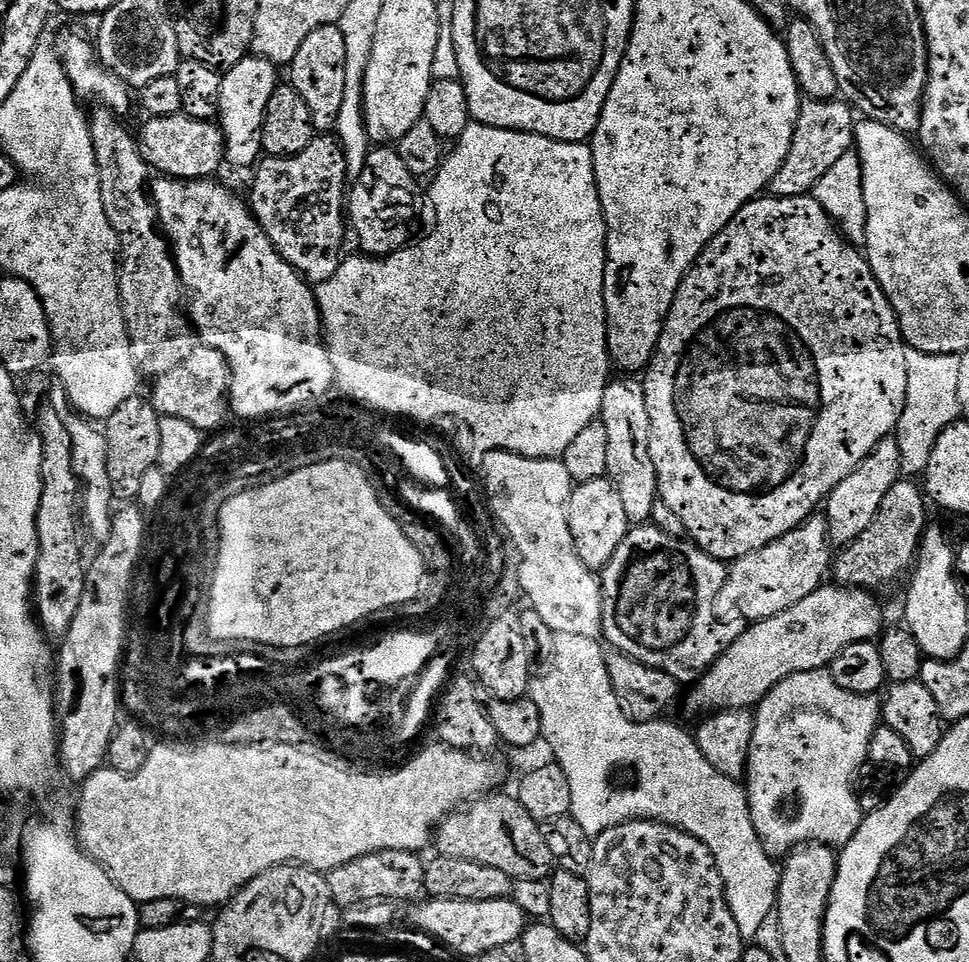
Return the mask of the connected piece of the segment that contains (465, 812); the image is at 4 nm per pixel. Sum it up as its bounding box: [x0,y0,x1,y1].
[434,794,554,881]

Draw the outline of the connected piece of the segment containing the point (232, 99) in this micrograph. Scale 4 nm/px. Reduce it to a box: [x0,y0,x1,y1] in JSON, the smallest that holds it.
[218,54,282,169]

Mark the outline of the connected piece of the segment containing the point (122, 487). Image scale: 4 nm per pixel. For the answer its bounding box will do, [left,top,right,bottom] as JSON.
[106,395,162,502]

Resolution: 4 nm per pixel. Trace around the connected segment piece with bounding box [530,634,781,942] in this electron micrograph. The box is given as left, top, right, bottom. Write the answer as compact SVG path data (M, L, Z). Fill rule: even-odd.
M559 634L554 642L554 650L556 656L553 658L553 669L550 674L545 676L537 676L530 685L530 699L534 702L534 706L538 706L538 710L542 714L542 730L544 731L542 740L546 745L552 747L555 763L562 766L562 770L566 770L566 778L570 778L570 798L572 799L572 811L570 813L573 820L578 822L578 826L582 826L582 830L586 830L586 834L590 837L601 836L606 830L610 830L619 824L625 824L631 820L656 820L659 824L669 824L671 828L680 828L683 832L688 832L694 838L698 838L705 846L714 854L718 870L724 879L724 890L728 893L728 905L734 914L734 918L738 922L738 930L740 936L746 942L752 942L756 935L764 928L768 916L773 915L776 906L776 897L780 895L780 873L777 861L768 855L766 849L762 846L762 842L758 838L758 834L754 830L754 822L750 818L750 810L748 809L747 791L737 781L728 780L722 774L718 774L718 770L714 770L714 766L710 766L710 762L706 762L706 758L702 754L702 750L698 750L695 735L691 731L688 732L684 728L679 728L676 724L671 724L667 718L659 718L645 724L637 724L624 712L619 704L618 698L615 697L614 690L611 689L610 676L607 674L607 666L604 661L605 649L600 649L601 641L599 639L591 640L590 638L578 638L578 634ZM614 764L630 764L636 766L640 770L640 790L630 792L630 796L622 796L618 792L608 792L608 784L606 777L608 772L612 771Z

